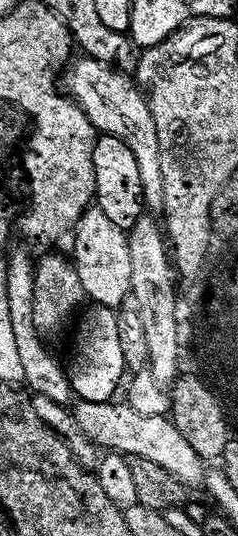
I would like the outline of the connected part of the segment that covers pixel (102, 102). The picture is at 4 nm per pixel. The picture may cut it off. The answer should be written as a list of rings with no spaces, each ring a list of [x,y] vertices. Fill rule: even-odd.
[[[85,57],[69,64],[66,75],[66,87],[71,99],[92,121],[95,132],[103,135],[115,135],[132,149],[139,166],[142,200],[147,210],[163,210],[163,174],[160,170],[160,149],[157,140],[156,123],[152,118],[150,106],[146,103],[145,94],[137,82],[127,72]]]

